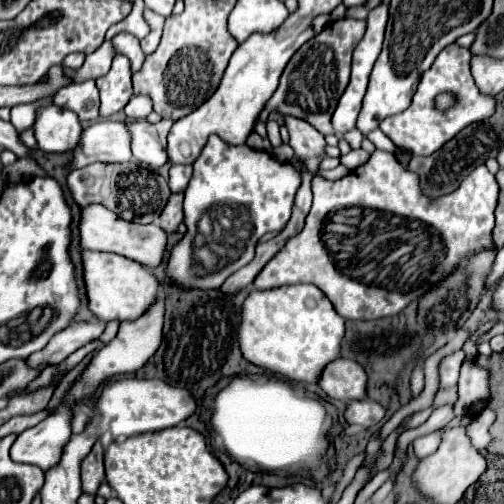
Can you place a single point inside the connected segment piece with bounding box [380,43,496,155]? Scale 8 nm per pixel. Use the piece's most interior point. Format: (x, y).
(422, 129)

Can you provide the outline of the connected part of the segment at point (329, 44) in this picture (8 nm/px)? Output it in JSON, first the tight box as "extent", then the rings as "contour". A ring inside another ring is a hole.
{"extent":[264,19,366,135],"contour":[[[340,19],[332,21],[324,27],[322,33],[318,33],[300,53],[288,61],[288,69],[284,69],[280,77],[280,87],[266,103],[264,111],[272,113],[278,111],[282,115],[294,115],[308,123],[312,123],[322,135],[332,133],[332,113],[340,99],[340,85],[344,85],[346,77],[350,77],[350,63],[352,63],[352,51],[358,45],[358,41],[364,37],[366,21],[358,19]]]}

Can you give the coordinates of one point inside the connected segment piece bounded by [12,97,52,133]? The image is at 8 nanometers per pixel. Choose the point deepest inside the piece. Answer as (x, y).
(23, 116)

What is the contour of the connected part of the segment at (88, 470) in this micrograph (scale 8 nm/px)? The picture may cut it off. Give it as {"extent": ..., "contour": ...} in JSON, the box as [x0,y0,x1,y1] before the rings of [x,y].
{"extent":[82,441,104,495],"contour":[[[98,441],[88,453],[88,457],[82,461],[82,493],[96,495],[102,481],[104,481],[104,449]]]}

